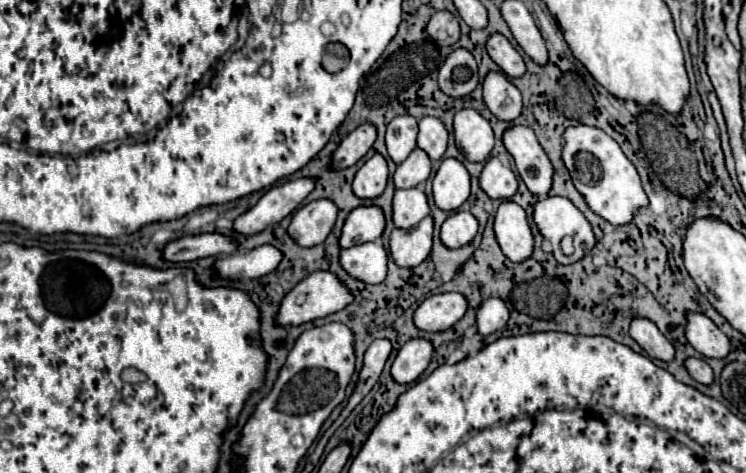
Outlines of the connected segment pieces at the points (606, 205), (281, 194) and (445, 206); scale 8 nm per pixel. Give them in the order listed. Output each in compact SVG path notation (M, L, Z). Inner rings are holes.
M573 125L563 133L563 163L573 179L575 189L585 197L593 213L613 225L625 225L633 219L635 211L647 205L647 195L641 187L637 169L625 157L619 143L603 129L589 125Z
M295 179L285 181L283 185L271 187L255 207L251 207L247 213L239 215L233 223L233 231L241 235L257 235L263 229L283 221L287 215L291 215L301 201L311 193L313 181L311 179Z
M443 159L433 177L433 201L443 211L457 211L469 197L471 177L461 161Z

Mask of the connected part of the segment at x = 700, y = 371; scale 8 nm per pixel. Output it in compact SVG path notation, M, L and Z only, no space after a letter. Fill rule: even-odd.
M687 357L687 359L685 359L685 369L687 369L689 375L691 375L695 381L699 381L699 383L703 383L703 385L711 385L711 383L713 383L713 371L711 371L711 367L709 367L703 359Z

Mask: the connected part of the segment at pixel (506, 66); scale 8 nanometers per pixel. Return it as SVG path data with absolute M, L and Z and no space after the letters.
M493 33L487 39L485 49L487 49L489 57L501 67L501 71L505 75L509 75L509 77L521 77L525 73L523 57L517 53L517 49L501 33Z

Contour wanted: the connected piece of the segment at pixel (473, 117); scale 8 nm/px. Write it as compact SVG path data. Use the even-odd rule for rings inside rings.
M461 109L453 119L455 143L467 161L485 161L493 149L493 129L475 109Z

